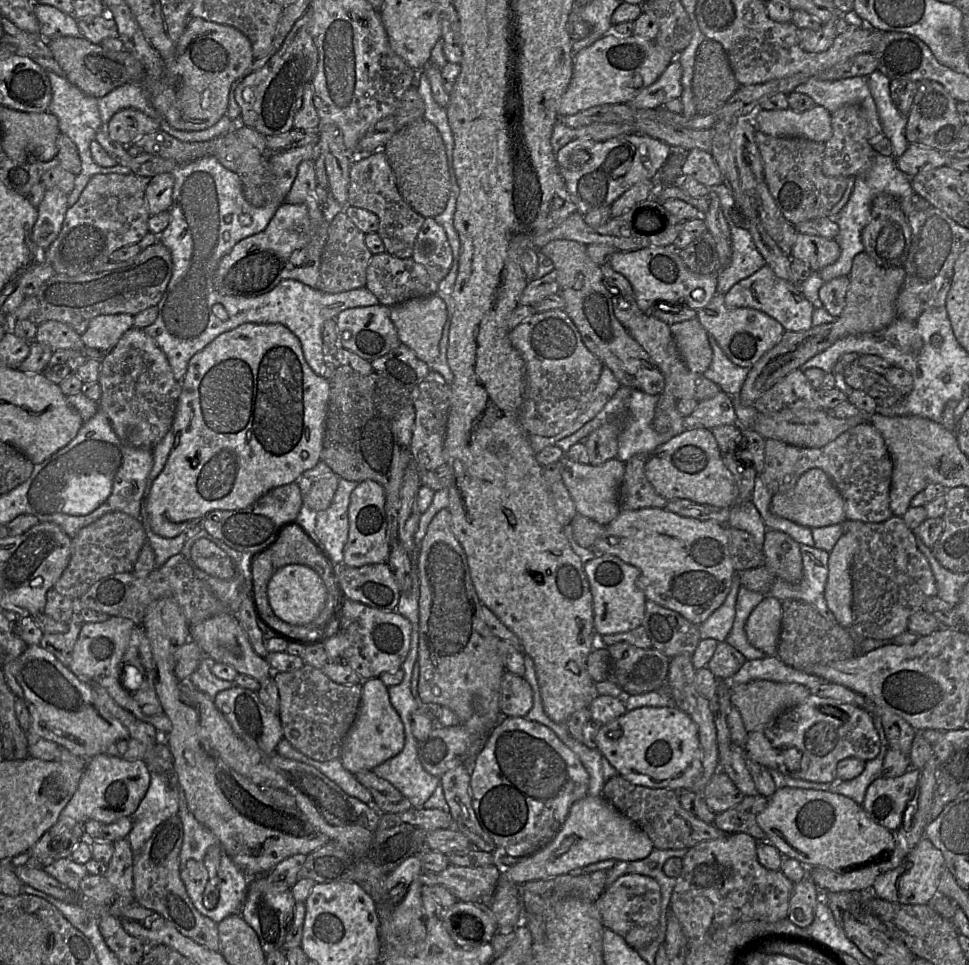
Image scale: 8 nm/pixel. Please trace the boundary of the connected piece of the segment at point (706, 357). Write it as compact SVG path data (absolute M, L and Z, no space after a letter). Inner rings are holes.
M697 319L672 324L670 330L688 369L693 373L703 374L712 360L712 349L706 330Z

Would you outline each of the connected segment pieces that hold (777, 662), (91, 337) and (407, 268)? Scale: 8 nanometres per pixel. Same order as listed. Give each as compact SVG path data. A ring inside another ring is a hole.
M767 656L763 659L747 660L740 670L731 678L731 683L737 685L755 680L797 683L806 688L830 683L824 678L806 674L801 670L785 665L777 656Z
M130 314L101 315L91 320L81 339L85 347L108 353L132 327L134 316Z
M383 252L372 254L366 270L365 287L377 297L380 304L392 307L410 299L434 295L438 284L422 265L411 258L398 258Z

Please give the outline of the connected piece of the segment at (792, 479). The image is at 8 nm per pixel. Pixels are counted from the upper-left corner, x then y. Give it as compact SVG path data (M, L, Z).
M865 422L850 428L821 448L801 448L779 440L766 439L764 469L760 475L771 494L789 491L806 471L813 468L824 471L840 492L845 503L846 520L880 523L894 516L889 497L893 462L881 433L871 423Z

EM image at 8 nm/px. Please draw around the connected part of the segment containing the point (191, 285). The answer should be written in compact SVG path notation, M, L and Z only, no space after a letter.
M311 143L269 156L269 169L273 176L273 190L270 201L263 206L253 206L243 193L239 176L225 168L215 157L207 156L189 162L176 168L171 174L174 176L172 204L168 212L169 225L158 236L158 241L170 251L173 262L172 276L167 289L158 304L157 319L143 330L165 353L176 380L181 382L186 375L190 359L204 349L217 336L225 332L223 322L228 318L226 309L218 304L224 304L223 299L229 295L219 293L213 284L214 274L218 264L235 244L239 241L263 231L281 204L285 202L290 191L299 164L304 160L315 160L319 156L318 143Z

